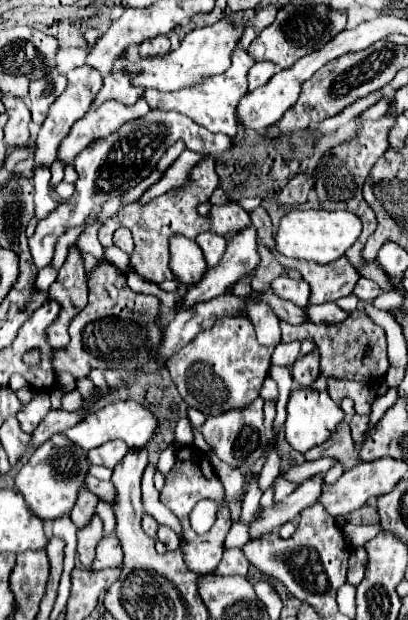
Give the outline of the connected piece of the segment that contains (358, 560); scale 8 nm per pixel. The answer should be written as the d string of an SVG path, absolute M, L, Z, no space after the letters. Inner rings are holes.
M356 547L354 555L350 557L350 569L348 569L348 583L358 585L364 577L364 547Z

